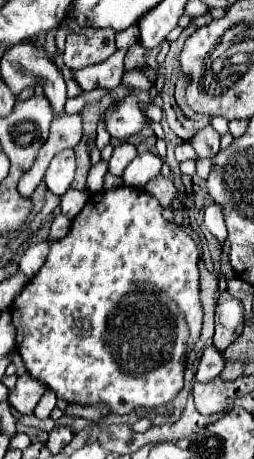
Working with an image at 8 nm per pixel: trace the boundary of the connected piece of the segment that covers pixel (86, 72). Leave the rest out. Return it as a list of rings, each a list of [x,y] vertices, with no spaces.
[[[117,50],[105,62],[93,64],[91,68],[75,70],[73,76],[85,92],[95,90],[95,88],[113,90],[119,86],[121,76],[123,76],[123,58],[125,58],[125,50]]]

